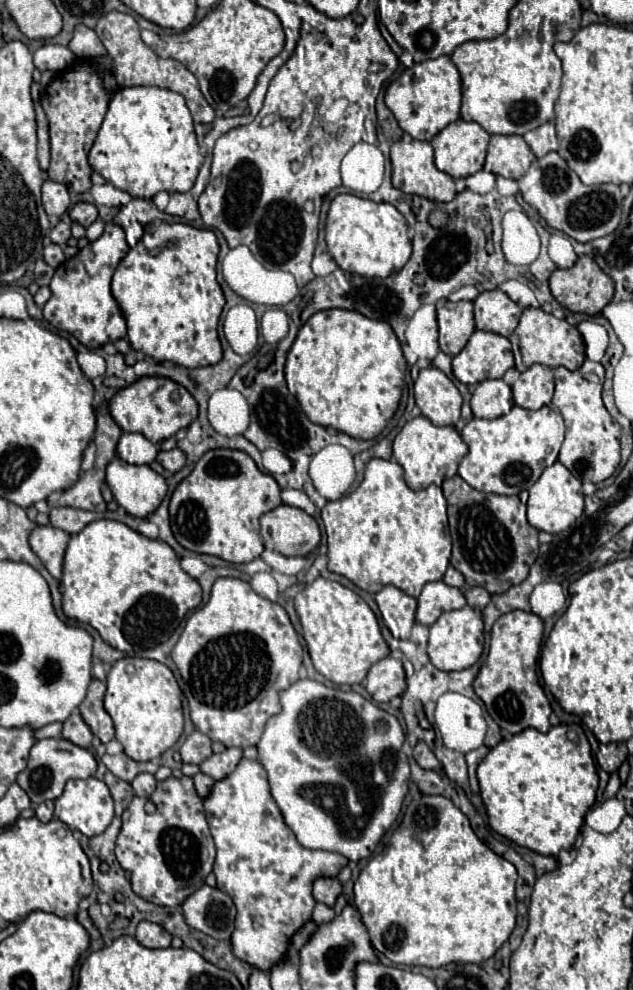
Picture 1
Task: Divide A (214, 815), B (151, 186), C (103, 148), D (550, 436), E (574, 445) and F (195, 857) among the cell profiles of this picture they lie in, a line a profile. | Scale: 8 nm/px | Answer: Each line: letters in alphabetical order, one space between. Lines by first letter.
A
B C
D
E
F

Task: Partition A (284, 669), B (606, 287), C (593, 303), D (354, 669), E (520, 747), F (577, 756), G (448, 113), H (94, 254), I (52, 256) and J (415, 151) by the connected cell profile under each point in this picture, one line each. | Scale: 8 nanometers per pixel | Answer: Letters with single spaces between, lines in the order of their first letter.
A
B C
D
E F
G
H
I
J

